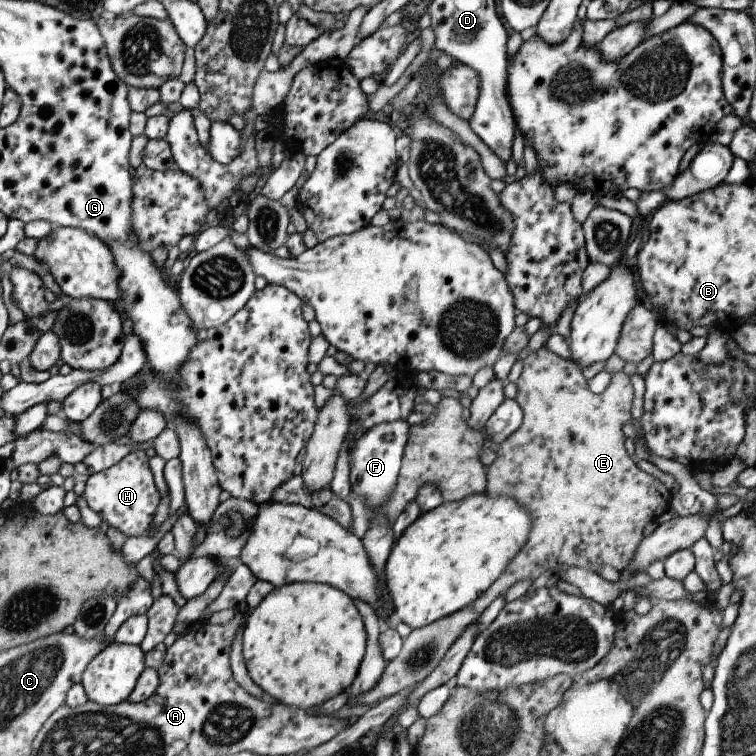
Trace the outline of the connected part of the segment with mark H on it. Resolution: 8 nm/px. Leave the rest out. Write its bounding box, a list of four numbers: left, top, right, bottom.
[81,451,159,538]

